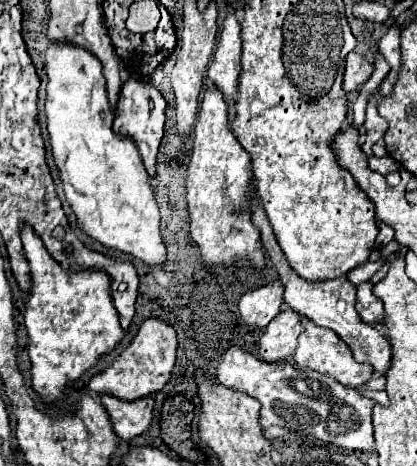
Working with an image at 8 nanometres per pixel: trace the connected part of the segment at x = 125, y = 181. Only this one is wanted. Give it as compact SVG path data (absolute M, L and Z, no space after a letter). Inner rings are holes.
M52 44L46 50L46 72L48 72L48 98L46 116L48 132L52 142L54 164L60 170L62 188L70 210L76 216L78 226L102 246L130 254L142 260L150 270L166 264L166 246L160 236L160 214L150 186L150 178L140 162L140 152L130 138L118 136L112 130L114 114L106 98L102 64L88 50L68 44Z

